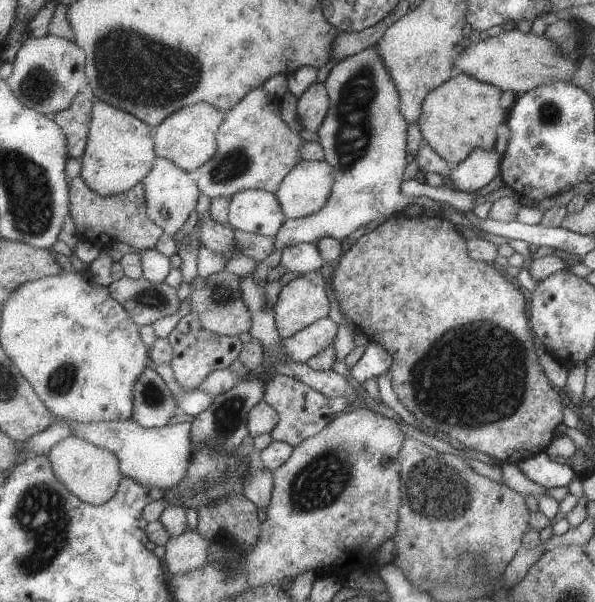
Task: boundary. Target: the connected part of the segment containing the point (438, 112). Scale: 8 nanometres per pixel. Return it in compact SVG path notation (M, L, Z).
M458 72L448 82L431 90L422 102L422 112L416 122L423 142L451 166L463 161L468 153L476 149L490 150L496 140L496 126L504 118L498 98L499 87Z

